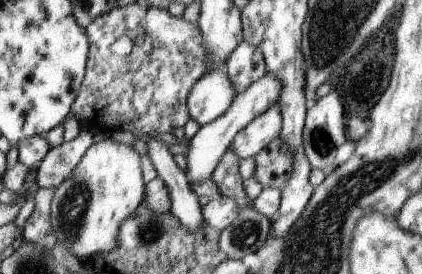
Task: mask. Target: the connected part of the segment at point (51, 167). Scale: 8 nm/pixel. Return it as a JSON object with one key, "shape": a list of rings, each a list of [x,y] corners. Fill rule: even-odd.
{"shape":[[[79,131],[75,139],[50,148],[36,170],[38,189],[56,189],[64,183],[72,175],[76,165],[82,161],[84,153],[94,143],[93,136],[90,131]]]}

